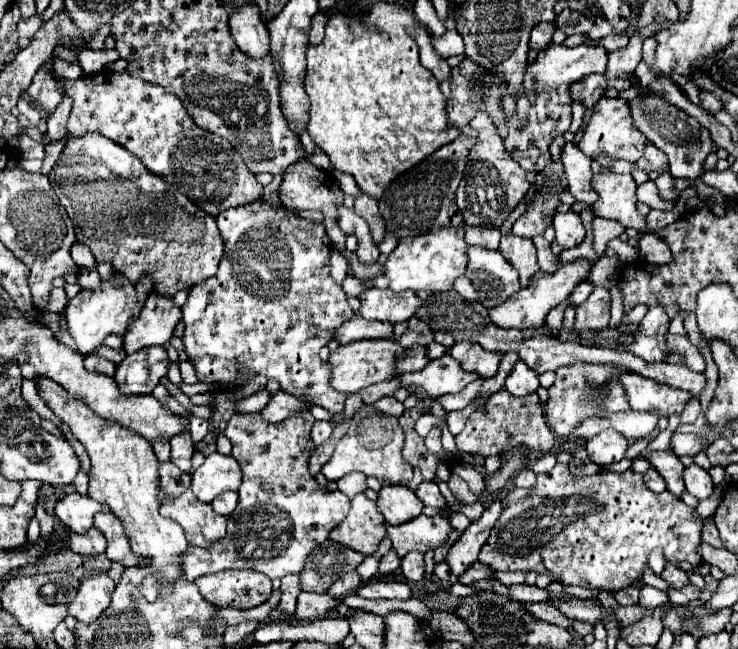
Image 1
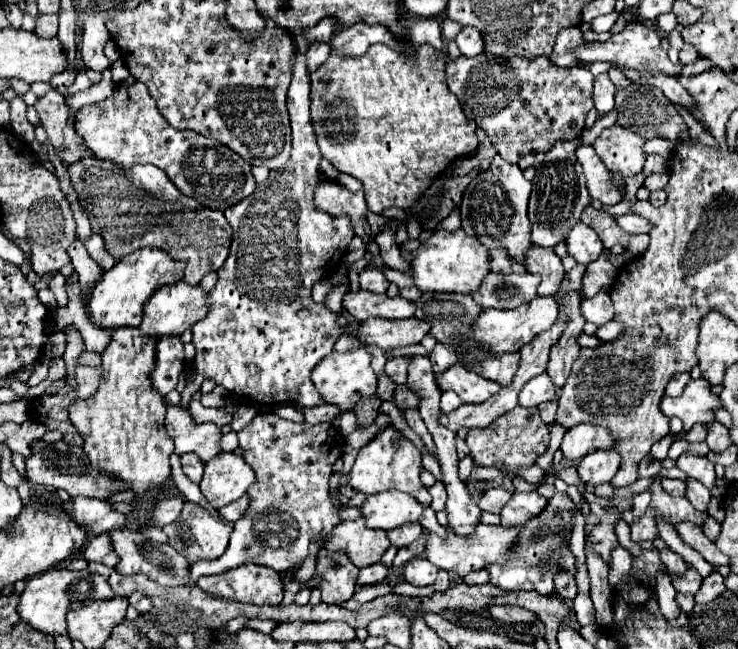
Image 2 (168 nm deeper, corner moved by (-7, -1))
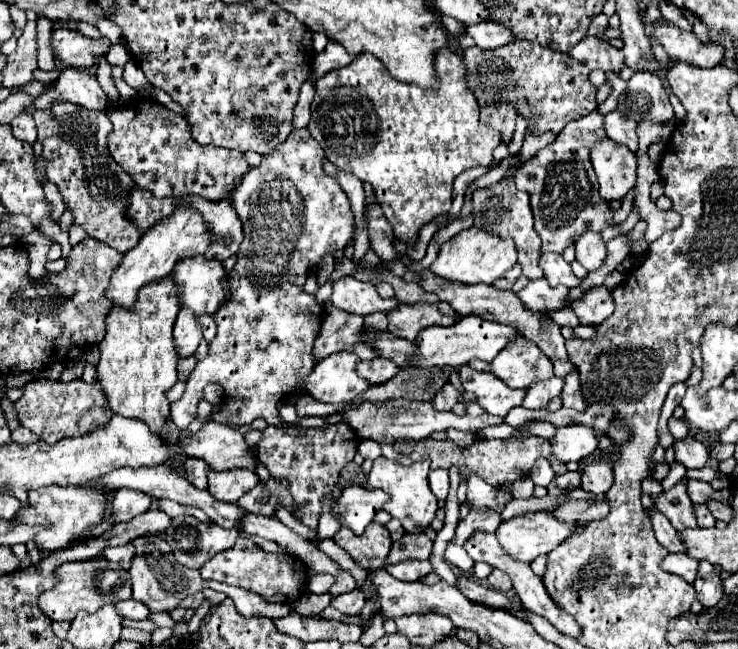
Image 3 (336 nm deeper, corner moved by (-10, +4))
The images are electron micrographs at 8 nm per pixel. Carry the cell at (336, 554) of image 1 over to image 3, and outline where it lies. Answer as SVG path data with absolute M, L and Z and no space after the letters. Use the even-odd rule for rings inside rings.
M343 570L339 576L337 576L337 582L335 582L335 586L329 590L333 596L339 596L339 594L343 594L343 592L351 592L351 590L355 590L355 580L353 580L353 576L347 572L347 570Z

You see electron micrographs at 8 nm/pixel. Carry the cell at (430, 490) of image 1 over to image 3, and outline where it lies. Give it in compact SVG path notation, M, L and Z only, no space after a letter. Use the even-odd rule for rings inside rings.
M431 470L429 472L429 484L437 500L445 500L449 492L449 472L447 470Z

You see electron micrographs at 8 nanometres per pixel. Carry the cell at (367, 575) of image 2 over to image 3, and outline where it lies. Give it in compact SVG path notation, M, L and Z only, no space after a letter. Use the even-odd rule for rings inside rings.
M403 534L397 542L393 542L393 548L387 556L387 562L397 564L403 560L427 560L433 550L433 540L427 534Z

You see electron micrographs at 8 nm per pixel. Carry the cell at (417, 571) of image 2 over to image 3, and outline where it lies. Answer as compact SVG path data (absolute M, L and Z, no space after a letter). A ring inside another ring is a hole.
M407 560L407 562L399 562L399 564L387 564L385 570L393 578L399 578L403 582L413 582L431 572L431 562L429 560Z

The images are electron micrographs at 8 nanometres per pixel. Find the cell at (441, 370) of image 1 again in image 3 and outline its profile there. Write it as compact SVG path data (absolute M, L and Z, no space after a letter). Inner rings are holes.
M461 366L459 370L461 384L465 392L477 394L477 402L495 416L507 416L507 412L515 406L521 406L525 398L525 390L513 390L503 380L495 378L489 372L477 372L471 366Z

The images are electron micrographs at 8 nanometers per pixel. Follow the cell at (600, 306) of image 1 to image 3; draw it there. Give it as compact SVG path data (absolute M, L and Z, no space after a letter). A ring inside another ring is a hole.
M597 286L597 288L585 292L583 298L571 302L571 310L577 314L581 324L597 326L613 314L615 302L611 298L611 292L605 286Z

